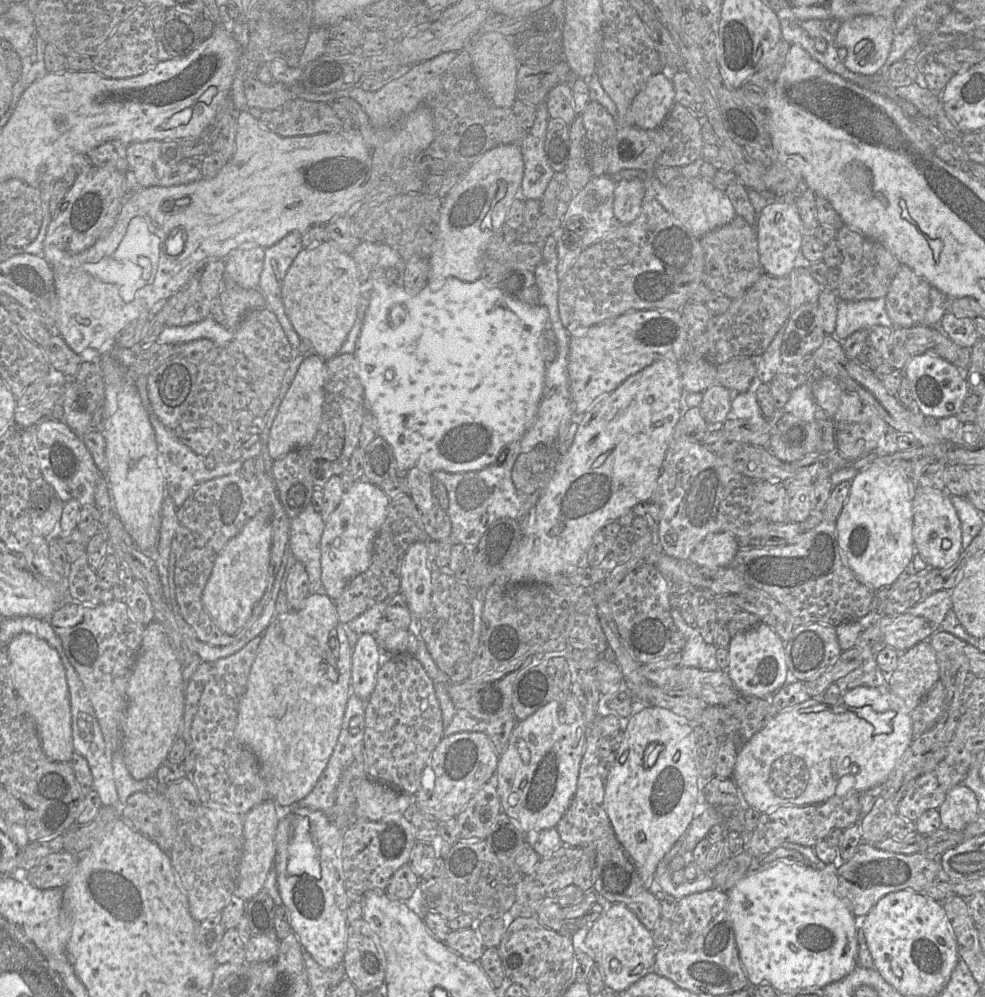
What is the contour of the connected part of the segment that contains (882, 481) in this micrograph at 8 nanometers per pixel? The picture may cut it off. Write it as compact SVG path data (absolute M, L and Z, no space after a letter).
M873 461L851 480L849 497L836 520L840 549L855 575L874 591L890 587L917 552L913 538L916 484L897 468Z

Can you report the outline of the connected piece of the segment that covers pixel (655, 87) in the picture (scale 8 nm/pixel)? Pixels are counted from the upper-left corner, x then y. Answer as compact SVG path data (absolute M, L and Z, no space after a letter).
M669 75L651 76L631 104L633 125L645 130L658 129L676 103Z

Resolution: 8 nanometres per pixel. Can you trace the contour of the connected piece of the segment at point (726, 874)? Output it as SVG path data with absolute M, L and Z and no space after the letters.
M747 850L732 856L729 860L723 860L710 873L714 880L714 888L727 892L741 878L743 878L751 865L753 857Z

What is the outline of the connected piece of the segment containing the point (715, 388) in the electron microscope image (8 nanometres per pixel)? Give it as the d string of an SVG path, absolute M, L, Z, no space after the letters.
M718 382L703 392L701 414L708 423L724 422L731 410L733 392Z

